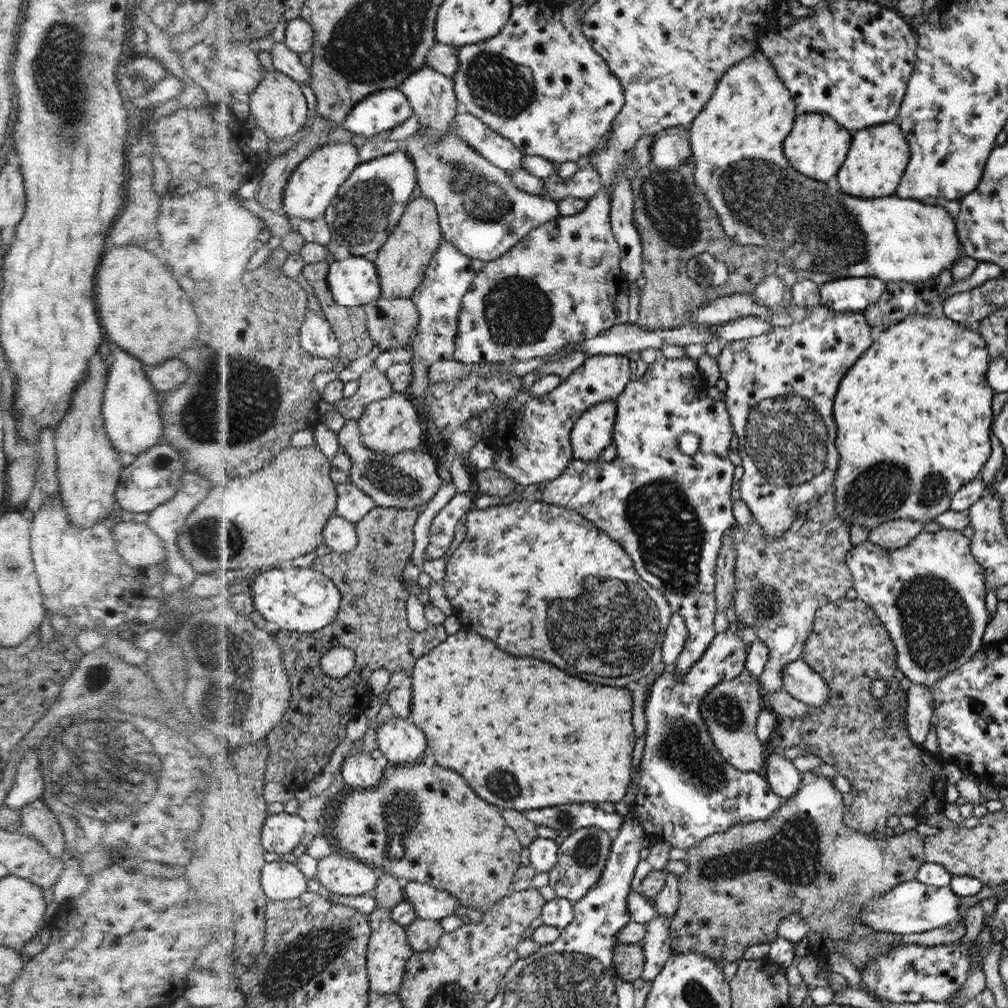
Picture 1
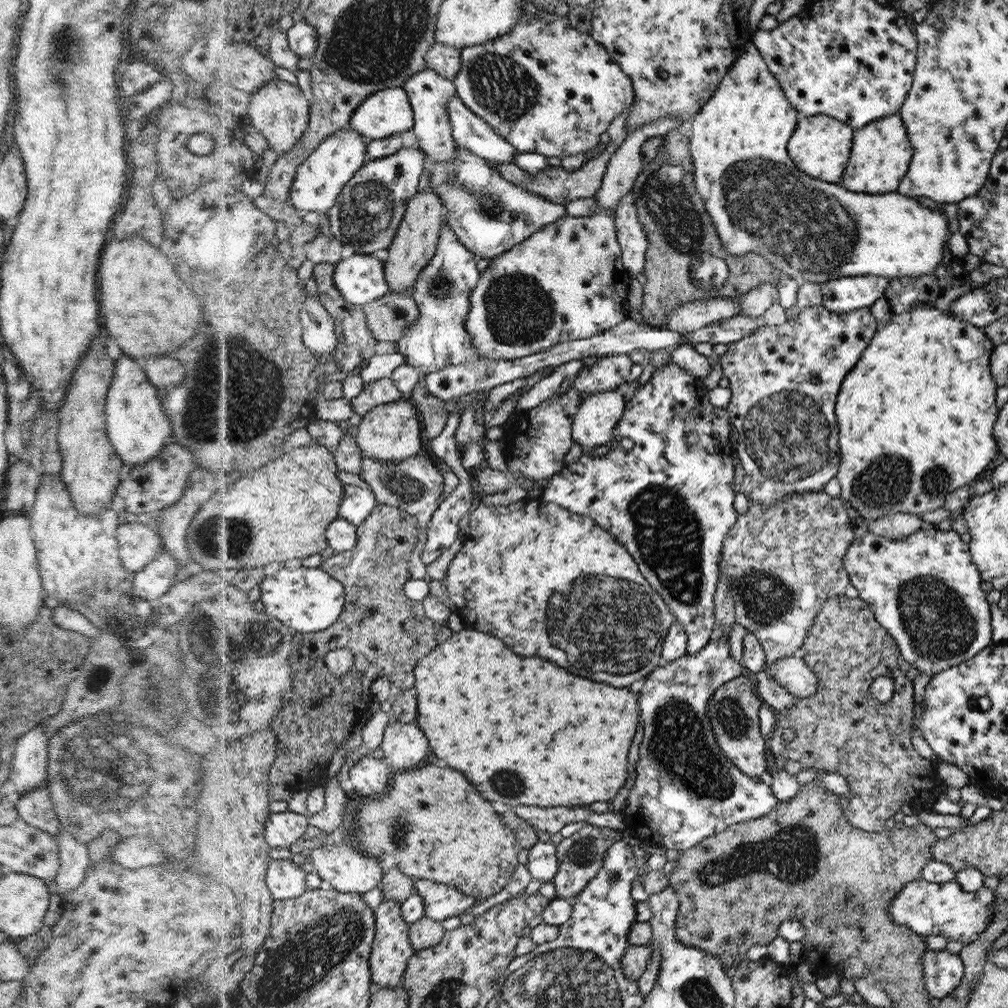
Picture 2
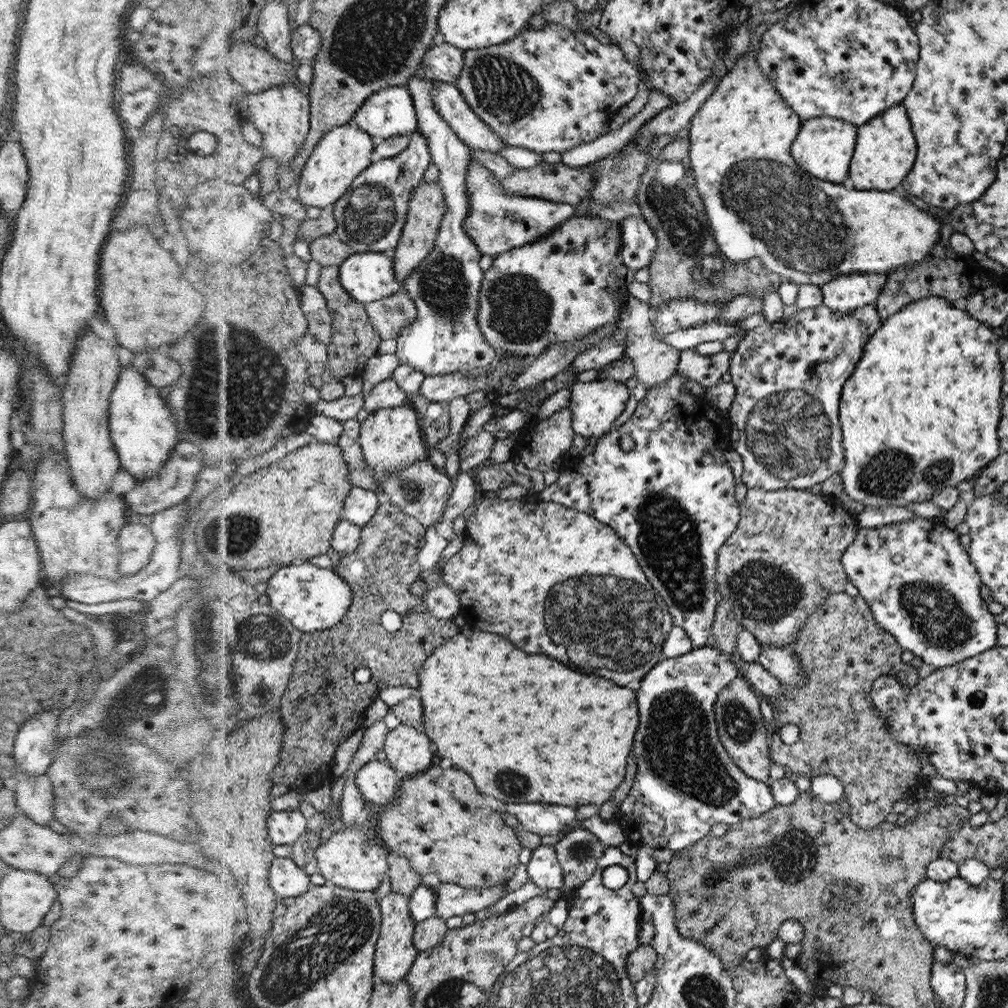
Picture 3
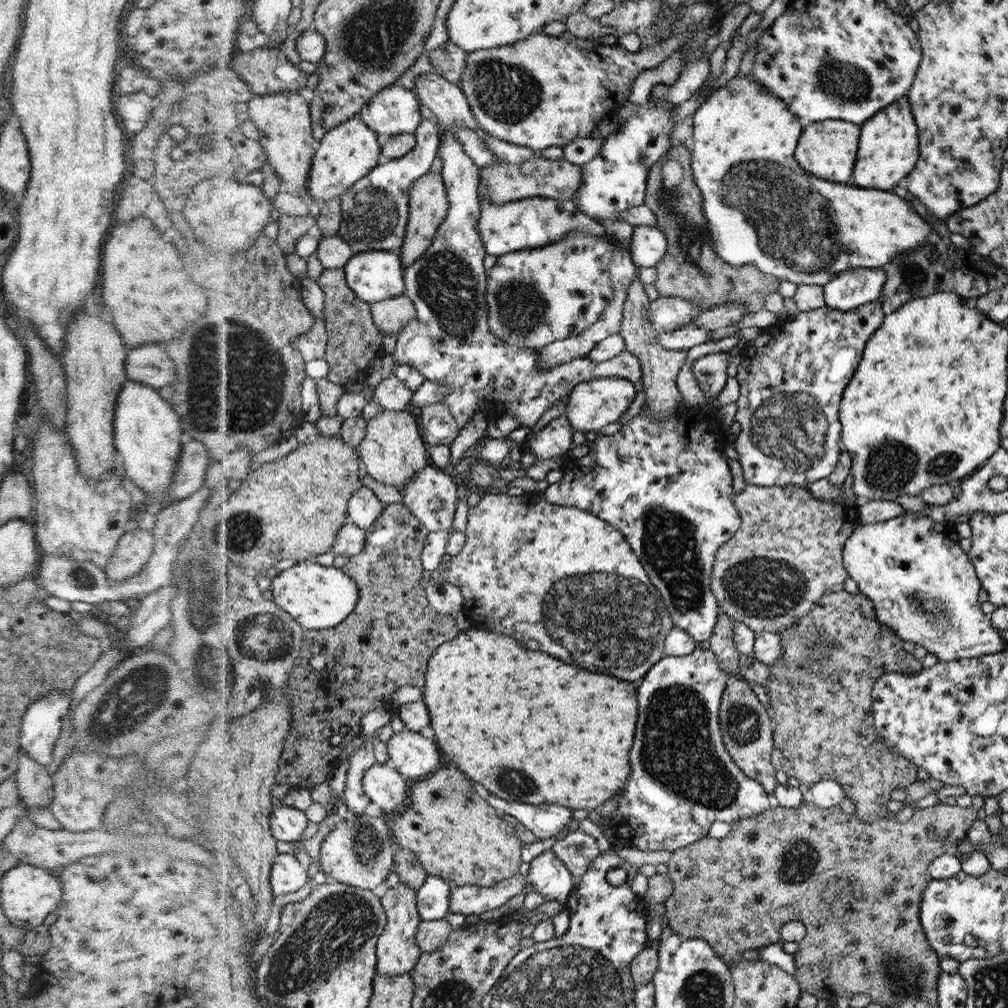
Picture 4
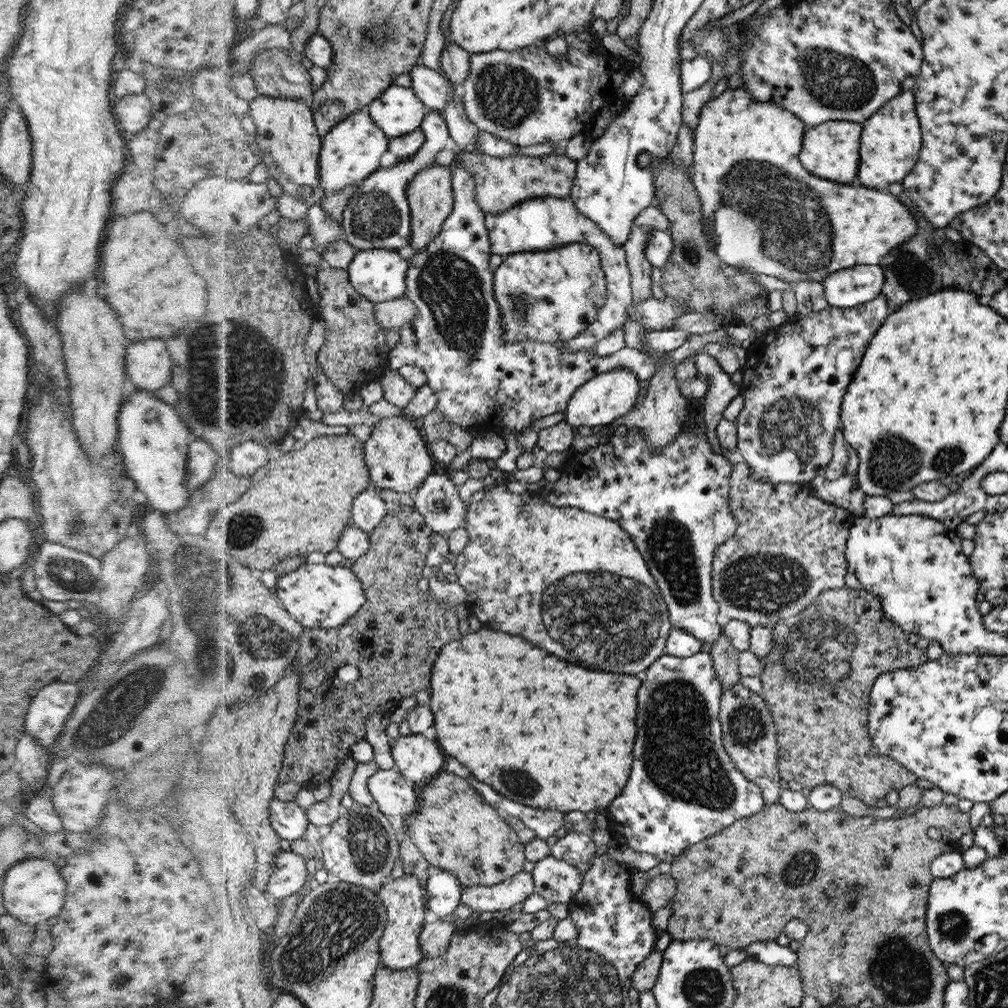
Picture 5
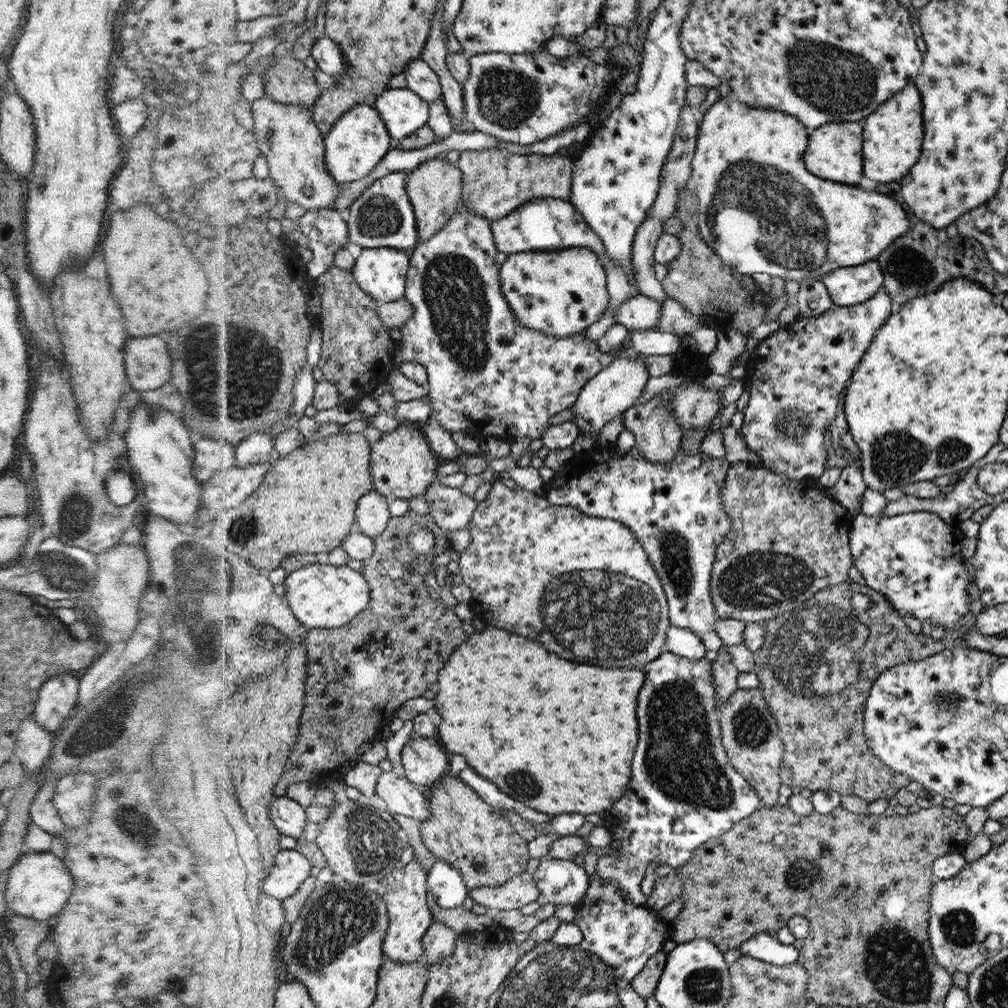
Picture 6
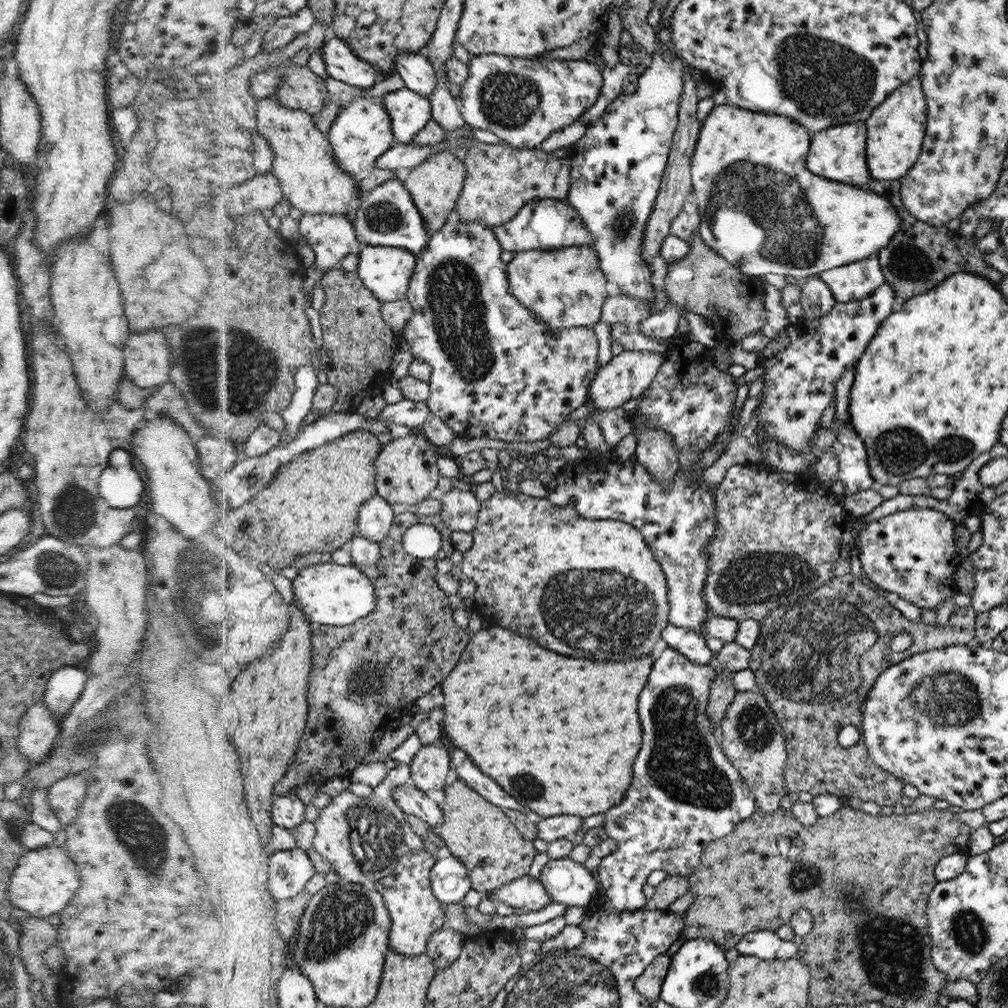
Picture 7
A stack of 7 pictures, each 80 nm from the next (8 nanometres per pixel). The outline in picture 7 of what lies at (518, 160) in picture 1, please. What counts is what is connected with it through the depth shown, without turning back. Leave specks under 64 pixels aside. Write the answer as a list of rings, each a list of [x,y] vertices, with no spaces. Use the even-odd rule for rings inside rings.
[[[425,51],[418,54],[401,54],[397,62],[397,70],[406,86],[414,92],[427,97],[436,92],[439,85],[437,68]]]

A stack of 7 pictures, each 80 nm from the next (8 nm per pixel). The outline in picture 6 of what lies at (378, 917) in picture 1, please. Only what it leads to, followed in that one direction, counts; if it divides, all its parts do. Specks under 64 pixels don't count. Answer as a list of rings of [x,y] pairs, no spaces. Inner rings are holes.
[[[413,860],[405,867],[397,868],[379,884],[379,893],[390,907],[391,925],[385,940],[386,955],[400,964],[414,964],[425,957],[425,936],[437,920],[430,908],[428,896],[429,872],[419,860]]]

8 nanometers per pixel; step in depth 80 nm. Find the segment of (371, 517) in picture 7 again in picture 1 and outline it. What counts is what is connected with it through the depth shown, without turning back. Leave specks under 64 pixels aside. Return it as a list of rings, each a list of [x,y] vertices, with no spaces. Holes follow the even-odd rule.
[[[353,482],[339,484],[337,489],[340,498],[336,514],[350,519],[352,522],[359,523],[377,507],[374,497]]]

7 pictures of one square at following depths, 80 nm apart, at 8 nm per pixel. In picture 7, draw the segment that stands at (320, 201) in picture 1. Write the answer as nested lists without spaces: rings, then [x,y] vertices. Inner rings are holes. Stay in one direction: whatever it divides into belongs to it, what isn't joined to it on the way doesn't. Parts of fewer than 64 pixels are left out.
[[[363,95],[356,96],[344,107],[334,123],[329,138],[333,143],[337,162],[340,162],[341,167],[354,176],[360,176],[362,172],[370,170],[371,166],[377,166],[380,157],[398,144],[393,117],[385,101],[379,104],[376,100]]]

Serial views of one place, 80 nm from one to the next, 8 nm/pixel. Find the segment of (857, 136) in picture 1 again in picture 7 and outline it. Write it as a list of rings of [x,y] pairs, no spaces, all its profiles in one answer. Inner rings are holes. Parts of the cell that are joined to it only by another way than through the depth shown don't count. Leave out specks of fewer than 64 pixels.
[[[913,78],[906,82],[906,86],[902,85],[902,90],[894,90],[894,94],[881,103],[882,106],[878,105],[878,110],[873,110],[871,116],[865,120],[869,127],[869,173],[874,180],[893,181],[904,177],[920,156],[927,130],[928,102],[920,79]]]

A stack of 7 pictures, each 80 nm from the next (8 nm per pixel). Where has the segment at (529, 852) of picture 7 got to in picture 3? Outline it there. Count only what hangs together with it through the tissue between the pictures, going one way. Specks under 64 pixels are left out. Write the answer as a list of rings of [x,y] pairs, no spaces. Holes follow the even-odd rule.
[[[439,764],[425,770],[424,773],[418,773],[414,776],[403,776],[404,782],[401,784],[397,799],[388,804],[388,806],[380,806],[376,804],[371,805],[371,819],[377,820],[377,835],[383,840],[384,845],[389,848],[392,853],[397,856],[405,856],[410,859],[412,866],[420,872],[420,874],[435,874],[444,883],[458,883],[467,888],[492,888],[498,884],[505,884],[516,872],[520,864],[521,849],[524,848],[520,841],[519,835],[509,824],[505,823],[505,820],[500,818],[500,812],[494,812],[490,806],[486,803],[484,797],[482,797],[481,791],[477,789],[476,783],[473,778],[470,778],[469,774],[466,774],[464,769],[458,767],[451,767],[449,769],[441,768]]]

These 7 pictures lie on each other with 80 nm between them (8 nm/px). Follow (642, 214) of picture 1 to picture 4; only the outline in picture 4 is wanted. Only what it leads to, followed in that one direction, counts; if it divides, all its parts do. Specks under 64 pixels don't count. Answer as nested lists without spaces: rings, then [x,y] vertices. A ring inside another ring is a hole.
[[[685,143],[671,146],[660,163],[649,169],[646,202],[656,216],[657,228],[662,231],[668,246],[662,262],[658,262],[658,276],[653,282],[662,297],[680,297],[707,310],[736,301],[752,315],[765,308],[765,298],[772,286],[756,265],[732,267],[714,252],[707,218],[702,214],[702,198],[690,174],[690,150]]]

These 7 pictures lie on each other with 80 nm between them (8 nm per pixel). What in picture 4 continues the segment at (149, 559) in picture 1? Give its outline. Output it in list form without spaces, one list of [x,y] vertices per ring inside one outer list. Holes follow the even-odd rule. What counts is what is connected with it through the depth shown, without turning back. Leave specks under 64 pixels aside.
[[[142,528],[127,530],[117,544],[115,555],[104,568],[106,578],[123,583],[132,575],[137,575],[148,562],[153,551],[155,536]]]

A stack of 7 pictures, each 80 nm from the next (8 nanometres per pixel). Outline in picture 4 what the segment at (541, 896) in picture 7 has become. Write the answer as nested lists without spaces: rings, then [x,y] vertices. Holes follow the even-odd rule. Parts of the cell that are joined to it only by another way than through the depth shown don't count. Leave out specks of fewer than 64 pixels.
[[[519,873],[491,887],[454,884],[451,894],[451,912],[479,915],[486,910],[494,910],[520,893],[528,883],[528,877]]]

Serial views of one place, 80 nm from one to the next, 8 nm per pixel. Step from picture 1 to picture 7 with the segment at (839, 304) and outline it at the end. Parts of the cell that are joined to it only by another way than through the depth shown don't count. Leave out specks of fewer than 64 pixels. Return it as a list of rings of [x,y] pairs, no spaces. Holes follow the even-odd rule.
[[[876,256],[826,270],[817,278],[828,285],[838,303],[868,298],[880,285],[885,284],[884,268]]]

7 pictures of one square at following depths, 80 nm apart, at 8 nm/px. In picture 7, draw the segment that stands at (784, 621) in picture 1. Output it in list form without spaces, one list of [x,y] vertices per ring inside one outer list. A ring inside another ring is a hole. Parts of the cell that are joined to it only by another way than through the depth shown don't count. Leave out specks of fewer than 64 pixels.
[[[757,465],[727,467],[726,475],[715,491],[717,534],[709,542],[709,578],[705,582],[705,599],[710,613],[724,618],[762,621],[781,606],[791,606],[824,586],[833,578],[850,572],[854,544],[846,528],[843,504],[830,498],[812,474],[781,472]]]

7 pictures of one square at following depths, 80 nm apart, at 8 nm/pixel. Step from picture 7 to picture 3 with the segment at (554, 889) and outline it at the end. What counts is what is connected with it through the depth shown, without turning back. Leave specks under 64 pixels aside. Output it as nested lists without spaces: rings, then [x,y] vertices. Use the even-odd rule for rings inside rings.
[[[541,844],[538,848],[533,849],[532,856],[527,862],[527,870],[529,881],[534,882],[538,888],[543,888],[544,890],[557,888],[561,892],[561,897],[565,897],[563,892],[563,870],[557,859],[554,846]]]

